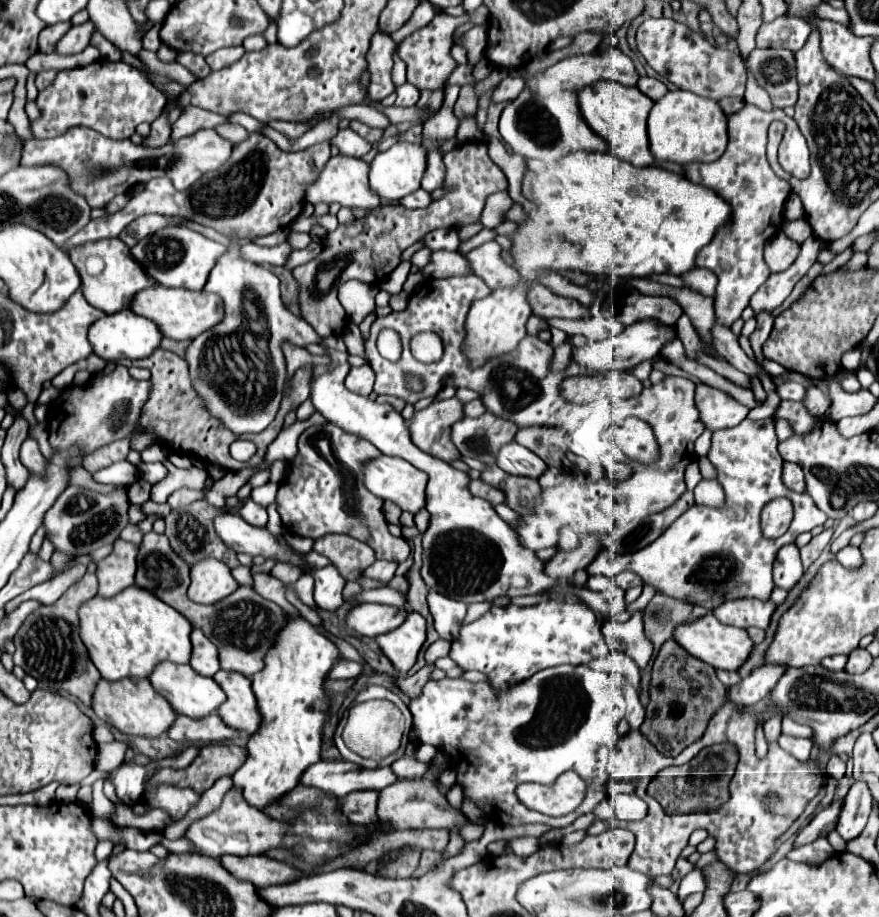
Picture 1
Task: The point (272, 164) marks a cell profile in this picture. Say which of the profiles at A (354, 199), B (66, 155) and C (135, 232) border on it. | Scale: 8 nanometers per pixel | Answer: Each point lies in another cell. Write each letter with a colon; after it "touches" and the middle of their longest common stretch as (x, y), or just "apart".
A: touches (310, 180)
B: touches (195, 181)
C: touches (150, 213)

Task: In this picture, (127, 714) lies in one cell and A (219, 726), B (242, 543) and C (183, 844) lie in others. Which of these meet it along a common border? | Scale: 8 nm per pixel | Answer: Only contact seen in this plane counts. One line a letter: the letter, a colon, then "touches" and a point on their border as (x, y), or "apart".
A: touches (173, 724)
B: apart
C: apart

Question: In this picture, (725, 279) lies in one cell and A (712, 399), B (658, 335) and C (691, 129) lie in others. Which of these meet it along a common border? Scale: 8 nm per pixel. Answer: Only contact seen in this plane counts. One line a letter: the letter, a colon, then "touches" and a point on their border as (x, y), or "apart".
A: apart
B: apart
C: touches (723, 151)

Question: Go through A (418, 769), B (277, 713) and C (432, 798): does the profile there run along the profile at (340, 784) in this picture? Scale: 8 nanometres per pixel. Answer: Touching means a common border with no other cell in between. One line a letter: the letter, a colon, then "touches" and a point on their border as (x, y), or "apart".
A: touches (393, 772)
B: touches (304, 770)
C: touches (387, 786)

